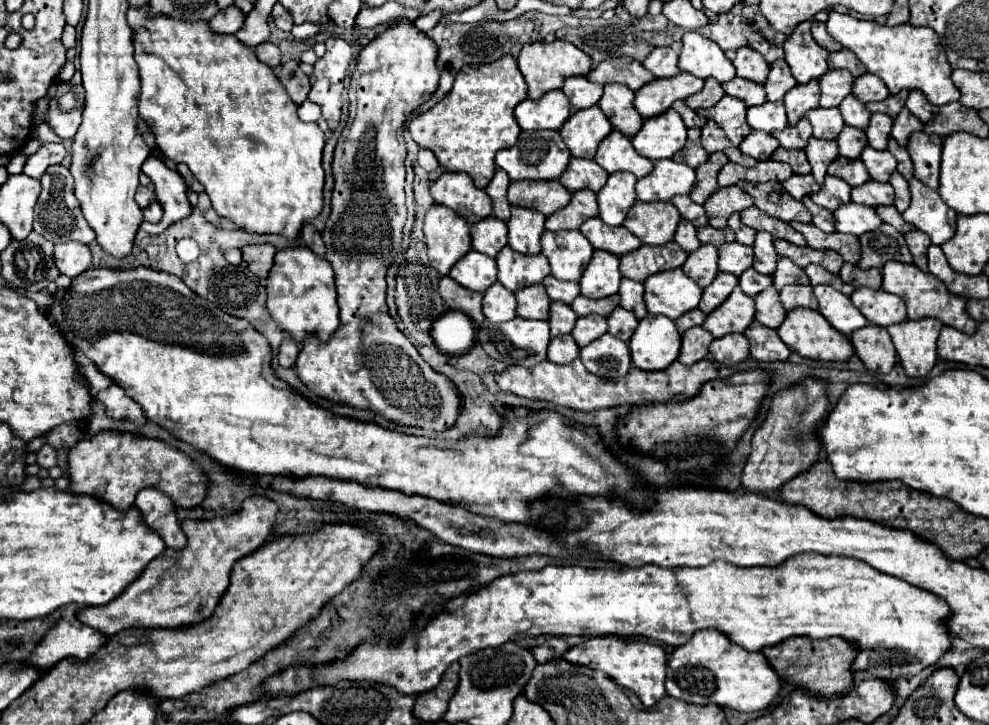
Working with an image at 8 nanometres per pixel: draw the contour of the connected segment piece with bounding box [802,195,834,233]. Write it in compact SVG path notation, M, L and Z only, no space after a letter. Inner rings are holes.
M806 195L806 199L802 199L802 203L810 209L810 213L812 213L812 217L814 217L812 223L814 223L818 229L822 229L824 233L832 233L832 231L834 231L834 217L832 217L830 211L818 207L808 195Z

